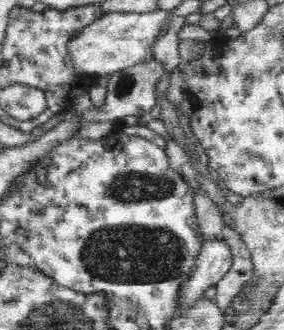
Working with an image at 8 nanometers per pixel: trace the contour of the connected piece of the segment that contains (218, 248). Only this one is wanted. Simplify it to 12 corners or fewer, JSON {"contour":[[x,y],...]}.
{"contour":[[220,232],[182,290],[183,308],[203,298],[229,272],[232,248]]}

